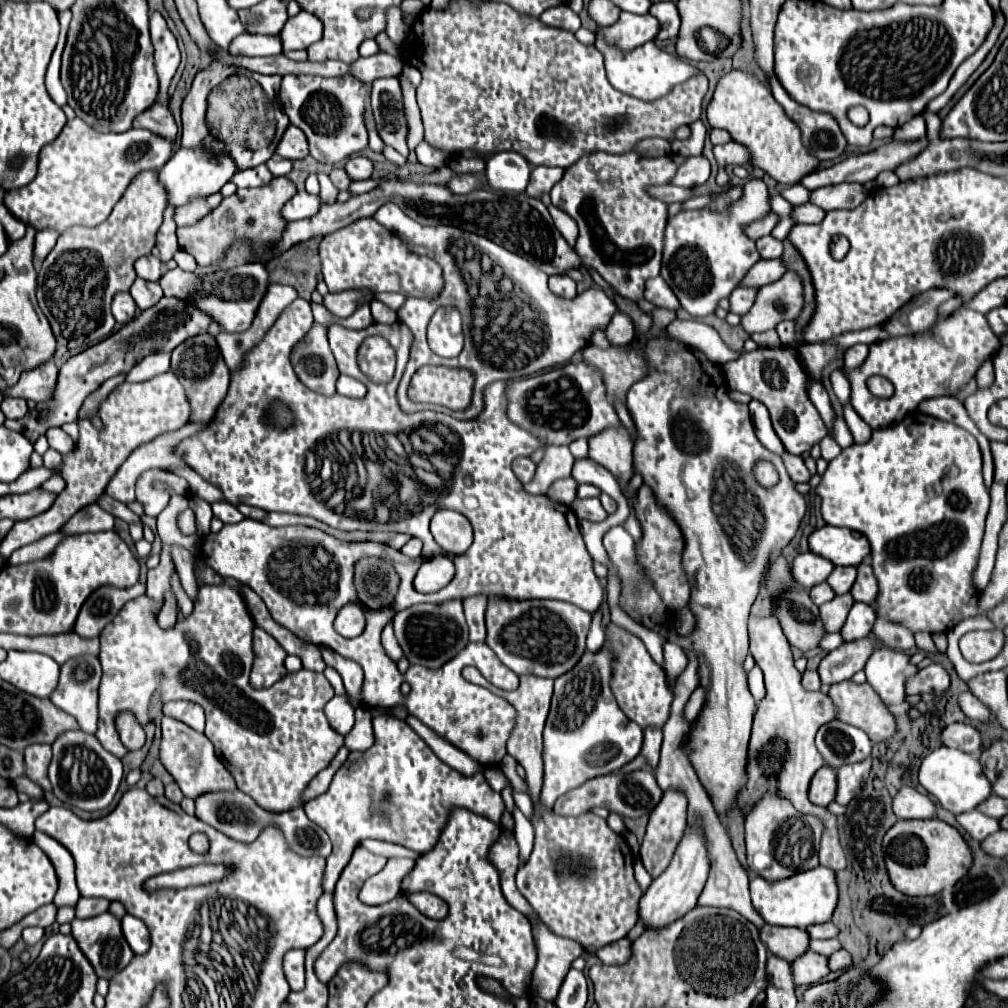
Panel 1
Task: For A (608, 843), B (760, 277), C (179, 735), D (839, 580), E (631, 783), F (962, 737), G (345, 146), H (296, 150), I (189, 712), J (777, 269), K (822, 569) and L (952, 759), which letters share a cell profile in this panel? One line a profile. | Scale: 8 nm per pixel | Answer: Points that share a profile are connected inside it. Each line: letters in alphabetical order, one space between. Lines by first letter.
A
B J
C
D
E
F
G
H
I
K
L

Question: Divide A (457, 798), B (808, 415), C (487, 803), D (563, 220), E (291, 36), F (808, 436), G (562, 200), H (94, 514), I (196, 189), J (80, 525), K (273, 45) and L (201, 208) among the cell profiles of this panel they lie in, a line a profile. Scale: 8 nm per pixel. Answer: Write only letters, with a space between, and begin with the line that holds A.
A C
B F
D
E
G
H J
I
K
L

